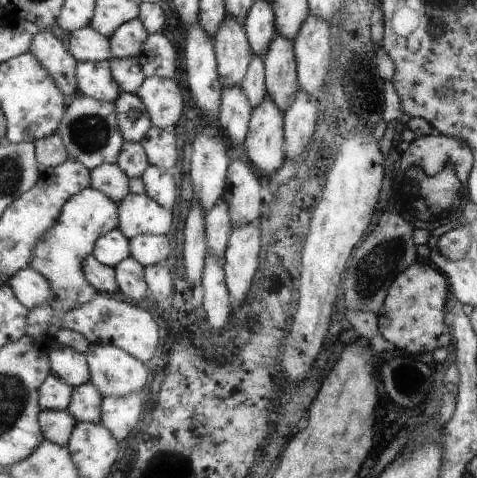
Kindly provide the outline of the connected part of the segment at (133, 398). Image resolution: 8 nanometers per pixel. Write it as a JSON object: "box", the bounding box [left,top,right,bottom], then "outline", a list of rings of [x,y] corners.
{"box":[100,390,143,440],"outline":[[[141,390],[127,396],[107,396],[104,398],[100,423],[113,434],[113,438],[123,440],[137,426],[143,412]]]}

